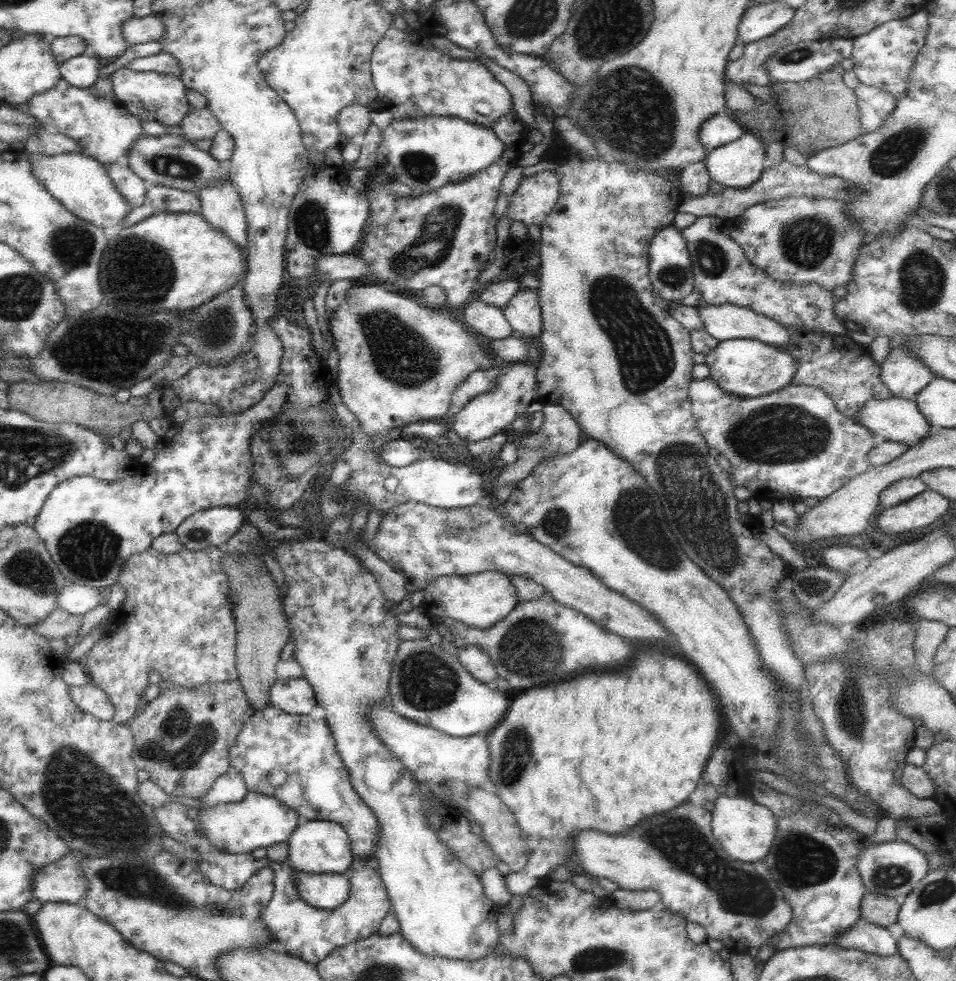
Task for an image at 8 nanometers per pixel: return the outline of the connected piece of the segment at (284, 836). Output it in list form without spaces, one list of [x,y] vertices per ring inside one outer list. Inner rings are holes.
[[[249,792],[241,802],[218,804],[215,808],[199,812],[195,820],[197,828],[202,828],[216,848],[236,854],[250,853],[256,848],[267,849],[270,845],[286,842],[298,823],[302,822],[298,814],[280,800],[257,792]]]

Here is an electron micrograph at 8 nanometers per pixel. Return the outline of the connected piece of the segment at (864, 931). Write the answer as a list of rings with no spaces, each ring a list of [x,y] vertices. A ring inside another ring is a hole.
[[[870,923],[856,924],[848,928],[834,943],[840,948],[862,950],[878,956],[892,956],[898,952],[896,938],[892,937],[890,930]]]

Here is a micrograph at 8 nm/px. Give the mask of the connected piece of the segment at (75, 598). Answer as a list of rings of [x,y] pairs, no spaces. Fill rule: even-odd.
[[[68,583],[58,592],[57,607],[73,615],[84,615],[96,608],[106,597],[105,590]]]

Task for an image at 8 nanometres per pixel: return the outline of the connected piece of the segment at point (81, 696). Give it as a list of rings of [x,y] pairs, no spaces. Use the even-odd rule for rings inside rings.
[[[92,682],[82,686],[69,686],[68,694],[72,702],[82,710],[100,720],[112,720],[115,708],[107,694]]]

